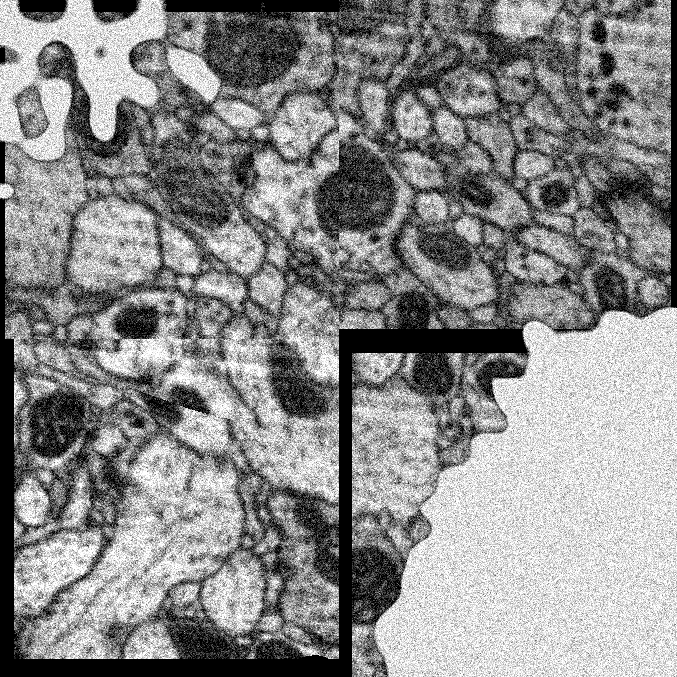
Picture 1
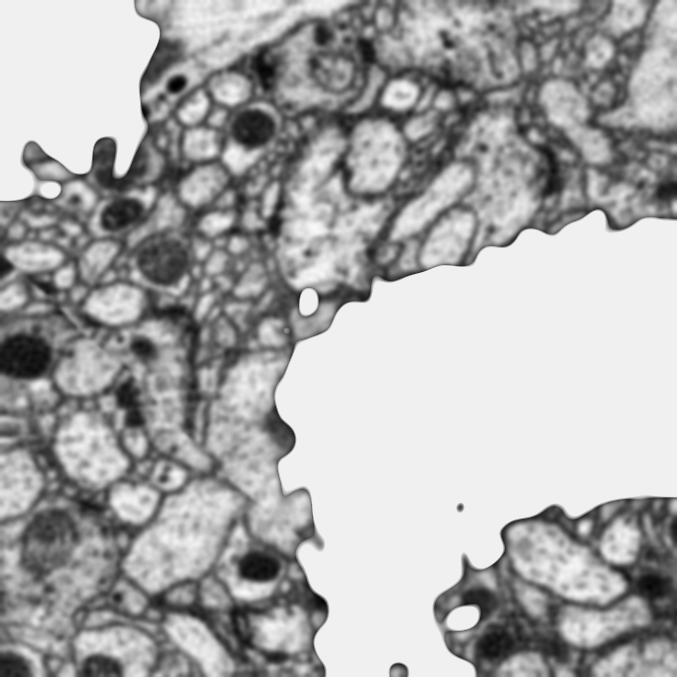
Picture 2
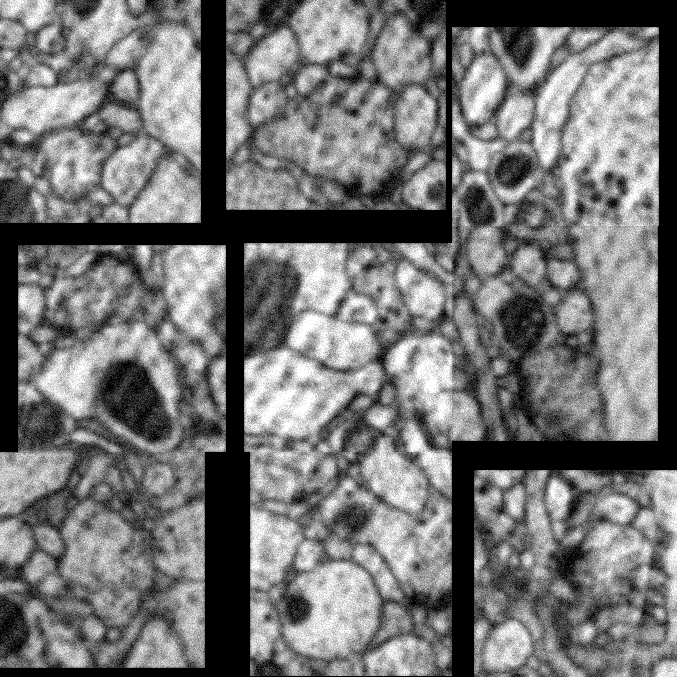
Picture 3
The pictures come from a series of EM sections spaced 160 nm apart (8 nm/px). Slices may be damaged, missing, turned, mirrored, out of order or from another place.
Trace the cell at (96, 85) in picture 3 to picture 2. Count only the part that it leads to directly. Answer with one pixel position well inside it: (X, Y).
(191, 635)

